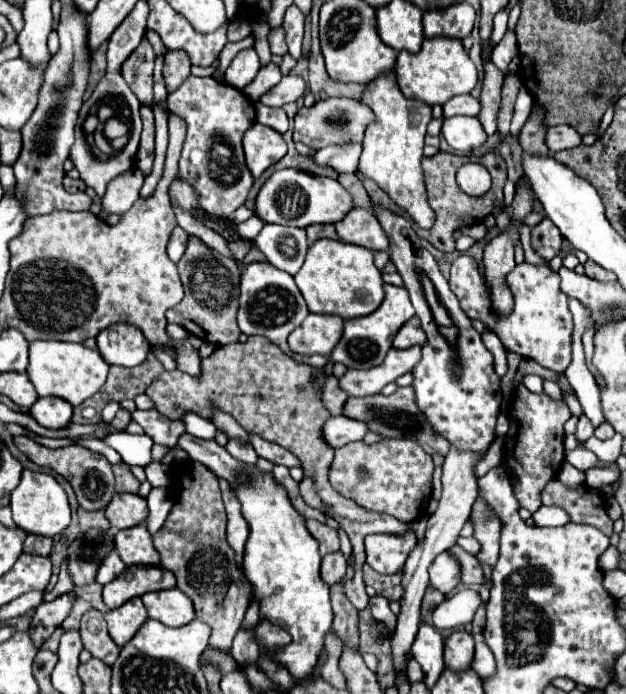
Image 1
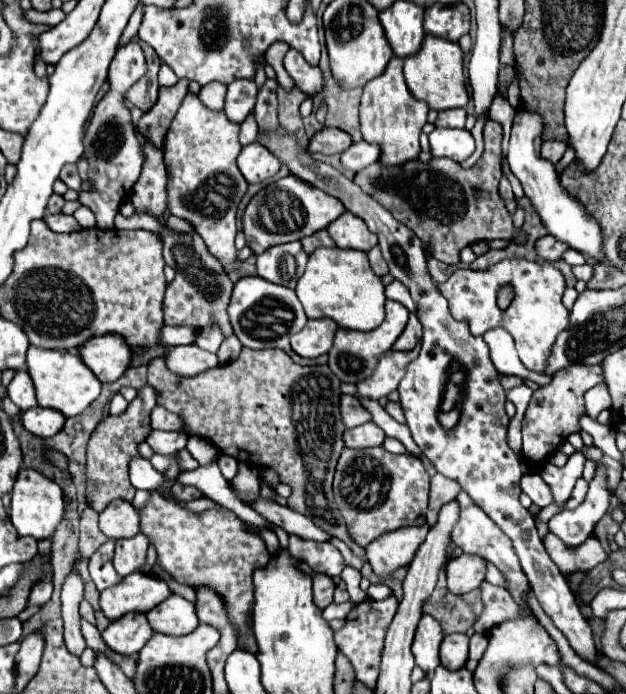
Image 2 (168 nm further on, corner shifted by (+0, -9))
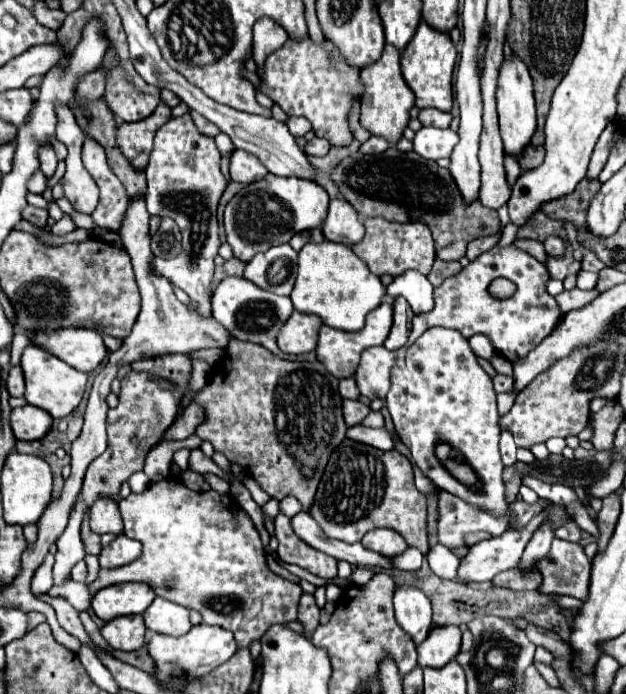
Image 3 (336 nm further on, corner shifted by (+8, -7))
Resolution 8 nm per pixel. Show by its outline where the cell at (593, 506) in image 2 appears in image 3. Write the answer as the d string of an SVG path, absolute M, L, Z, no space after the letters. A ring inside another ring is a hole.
M567 520L565 524L561 524L555 532L557 538L563 538L563 540L569 540L569 542L579 542L581 540L581 528L577 526L575 520Z

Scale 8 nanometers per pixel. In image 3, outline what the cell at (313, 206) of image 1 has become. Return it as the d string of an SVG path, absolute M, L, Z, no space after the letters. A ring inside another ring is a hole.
M267 174L263 180L245 186L233 196L225 208L225 234L233 248L233 254L249 262L257 252L265 252L271 246L289 242L297 232L321 228L329 210L329 194L315 182L299 180L295 176L283 178Z

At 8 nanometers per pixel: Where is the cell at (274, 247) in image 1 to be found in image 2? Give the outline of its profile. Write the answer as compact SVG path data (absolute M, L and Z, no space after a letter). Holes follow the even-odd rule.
M287 242L257 256L257 274L273 284L295 288L305 272L305 264L307 254L303 252L301 242Z

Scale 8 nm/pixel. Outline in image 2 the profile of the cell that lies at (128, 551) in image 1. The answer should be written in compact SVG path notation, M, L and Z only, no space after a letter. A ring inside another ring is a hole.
M141 532L135 534L133 538L117 540L115 546L115 556L113 556L113 566L119 576L127 576L131 572L137 572L145 564L149 548L149 538L143 536Z

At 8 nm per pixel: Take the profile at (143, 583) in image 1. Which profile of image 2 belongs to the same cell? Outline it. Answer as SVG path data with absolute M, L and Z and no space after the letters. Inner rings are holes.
M129 574L121 578L119 584L107 588L101 592L99 604L101 612L113 622L125 616L127 612L149 612L159 602L163 602L167 596L171 596L169 586L153 576L153 574Z

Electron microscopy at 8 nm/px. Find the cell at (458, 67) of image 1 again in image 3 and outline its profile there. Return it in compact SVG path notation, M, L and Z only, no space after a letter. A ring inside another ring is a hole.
M425 22L419 24L415 36L407 44L407 48L401 52L401 72L407 82L407 86L415 94L415 106L417 108L439 108L443 112L451 112L453 106L453 66L457 60L455 44L451 42L449 34L433 30Z

